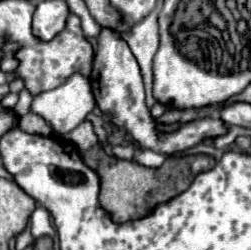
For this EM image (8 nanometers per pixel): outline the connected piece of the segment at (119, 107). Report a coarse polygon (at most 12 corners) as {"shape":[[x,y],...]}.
{"shape":[[101,29],[97,107],[143,149],[173,155],[225,133],[221,119],[161,133],[127,43]]}

